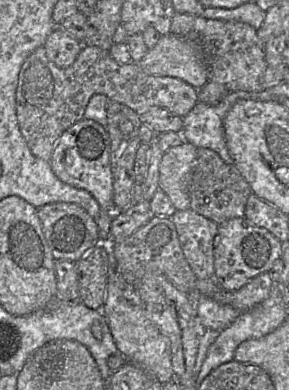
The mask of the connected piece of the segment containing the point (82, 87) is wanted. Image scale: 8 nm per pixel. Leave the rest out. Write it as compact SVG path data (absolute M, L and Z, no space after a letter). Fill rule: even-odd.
M83 45L75 62L65 69L59 68L51 62L46 55L45 48L39 47L26 58L21 66L16 89L16 115L21 134L33 155L49 162L62 133L76 122L84 119L83 115L87 104L95 94L105 95L109 100L131 108L139 115L142 124L157 134L170 131L181 134L183 117L198 102L198 91L178 78L148 75L136 63L118 64L108 51L95 46Z

